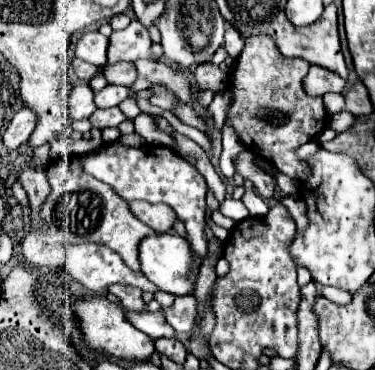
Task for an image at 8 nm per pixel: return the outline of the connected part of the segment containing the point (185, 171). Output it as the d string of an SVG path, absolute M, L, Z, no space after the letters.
M118 142L108 144L100 154L88 154L82 156L84 168L88 174L98 178L100 182L110 184L124 200L146 200L152 204L164 202L172 206L172 210L178 214L178 218L186 226L186 238L188 242L198 248L192 250L192 254L200 260L206 256L206 250L200 250L206 246L206 182L202 180L202 174L182 160L178 154L174 154L168 148L160 146L140 146L140 148L126 148Z

